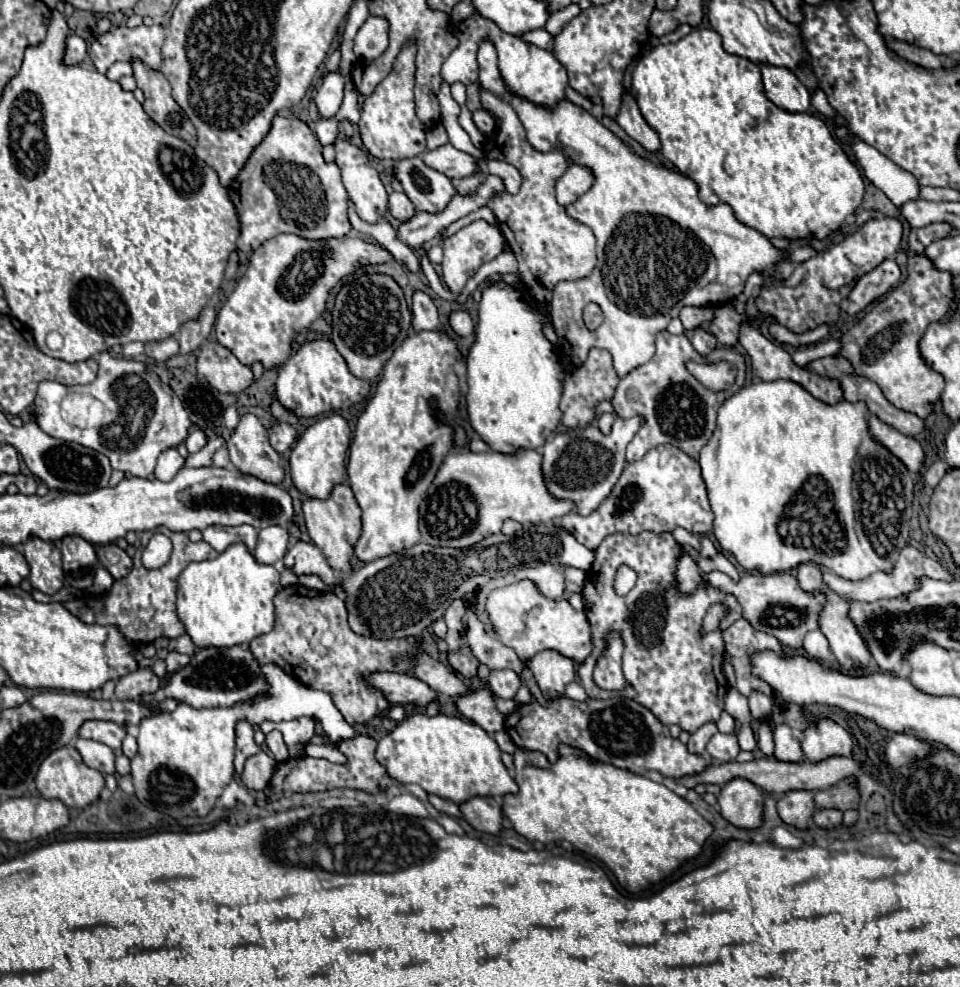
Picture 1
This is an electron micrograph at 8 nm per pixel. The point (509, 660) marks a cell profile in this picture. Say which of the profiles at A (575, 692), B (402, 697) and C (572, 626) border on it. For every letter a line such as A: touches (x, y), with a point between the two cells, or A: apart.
A: apart
B: apart
C: touches (509, 647)

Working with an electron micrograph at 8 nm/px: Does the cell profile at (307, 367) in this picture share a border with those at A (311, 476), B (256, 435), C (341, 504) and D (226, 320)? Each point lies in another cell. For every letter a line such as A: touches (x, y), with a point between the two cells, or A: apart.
A: touches (329, 413)
B: apart
C: apart
D: touches (288, 358)

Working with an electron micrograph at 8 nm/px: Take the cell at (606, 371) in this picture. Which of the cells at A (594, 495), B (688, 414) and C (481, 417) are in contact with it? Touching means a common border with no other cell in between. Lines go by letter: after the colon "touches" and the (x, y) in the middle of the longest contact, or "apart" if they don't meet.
A: touches (578, 428)
B: touches (615, 389)
C: touches (560, 398)

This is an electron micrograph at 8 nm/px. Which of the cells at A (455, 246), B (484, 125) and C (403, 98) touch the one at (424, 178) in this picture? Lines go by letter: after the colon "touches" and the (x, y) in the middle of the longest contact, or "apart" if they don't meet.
A: apart
B: apart
C: touches (405, 157)

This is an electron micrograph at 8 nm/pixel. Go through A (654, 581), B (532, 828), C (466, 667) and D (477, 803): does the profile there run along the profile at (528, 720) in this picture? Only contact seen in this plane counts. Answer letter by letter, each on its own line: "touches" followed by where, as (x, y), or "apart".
A: touches (634, 701)
B: touches (584, 753)
C: apart
D: apart

